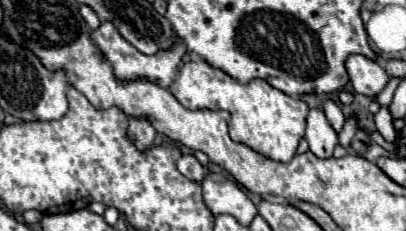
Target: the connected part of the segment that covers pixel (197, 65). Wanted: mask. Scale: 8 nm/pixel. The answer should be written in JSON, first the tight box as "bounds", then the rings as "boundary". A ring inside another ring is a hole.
{"bounds":[170,60,308,162],"boundary":[[[206,60],[186,62],[180,68],[176,80],[172,82],[170,92],[182,106],[190,110],[202,110],[202,108],[228,110],[230,112],[228,126],[232,140],[242,142],[276,162],[290,162],[296,154],[298,142],[304,136],[306,114],[308,114],[306,102],[292,98],[258,78],[248,84],[240,84],[226,72],[210,66]]]}

